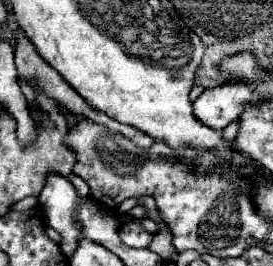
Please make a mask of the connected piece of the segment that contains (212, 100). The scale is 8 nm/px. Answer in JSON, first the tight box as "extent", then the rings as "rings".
{"extent":[193,84,255,130],"rings":[[[223,84],[205,90],[193,102],[193,114],[201,124],[223,130],[229,122],[239,118],[243,106],[251,100],[255,100],[255,96],[245,84]]]}

